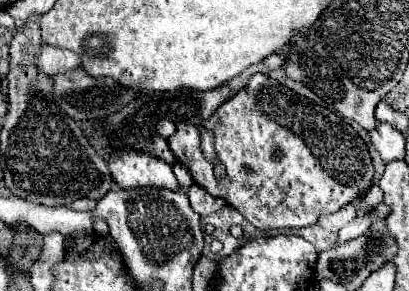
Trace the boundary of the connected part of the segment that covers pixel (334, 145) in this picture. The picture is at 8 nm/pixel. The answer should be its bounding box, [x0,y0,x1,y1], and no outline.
[167,74,375,230]

